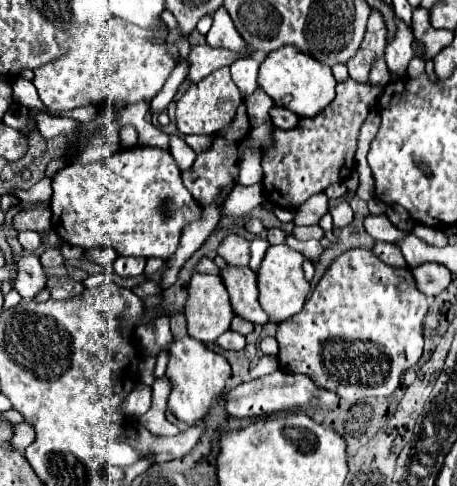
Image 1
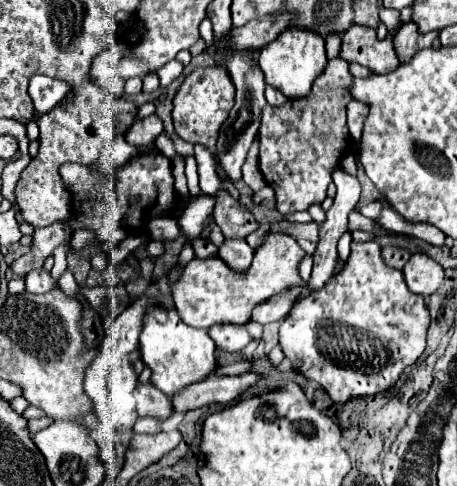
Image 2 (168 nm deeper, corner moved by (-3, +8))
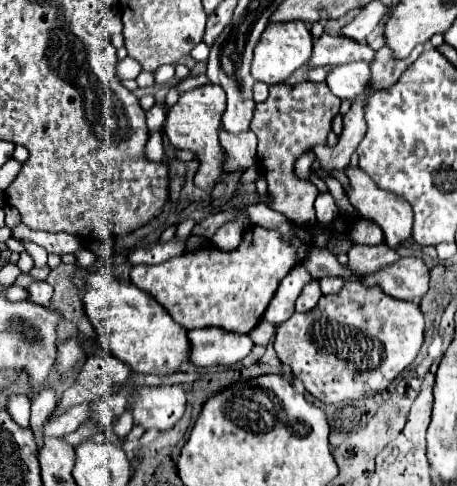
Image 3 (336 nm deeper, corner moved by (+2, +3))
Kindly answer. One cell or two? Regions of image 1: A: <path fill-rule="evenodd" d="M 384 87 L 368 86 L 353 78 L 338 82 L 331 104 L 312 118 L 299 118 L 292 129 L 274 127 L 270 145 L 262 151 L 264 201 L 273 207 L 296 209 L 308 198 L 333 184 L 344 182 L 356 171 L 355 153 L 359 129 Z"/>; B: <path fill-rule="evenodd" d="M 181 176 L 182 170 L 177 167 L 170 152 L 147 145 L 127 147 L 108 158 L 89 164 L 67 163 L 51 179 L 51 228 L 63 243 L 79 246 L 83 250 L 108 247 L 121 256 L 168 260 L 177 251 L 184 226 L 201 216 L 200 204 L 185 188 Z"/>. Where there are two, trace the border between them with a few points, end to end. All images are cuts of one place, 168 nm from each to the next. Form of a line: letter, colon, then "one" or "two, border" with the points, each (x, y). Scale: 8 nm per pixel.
A: one
B: one

